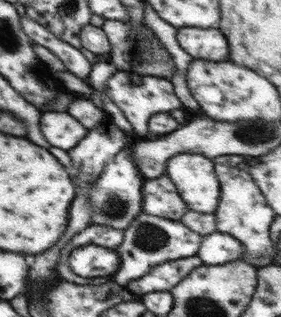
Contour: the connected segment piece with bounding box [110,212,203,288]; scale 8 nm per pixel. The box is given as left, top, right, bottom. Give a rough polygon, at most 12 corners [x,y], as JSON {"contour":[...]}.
{"contour":[[144,212],[123,230],[110,277],[123,288],[150,268],[197,254],[202,235]]}

